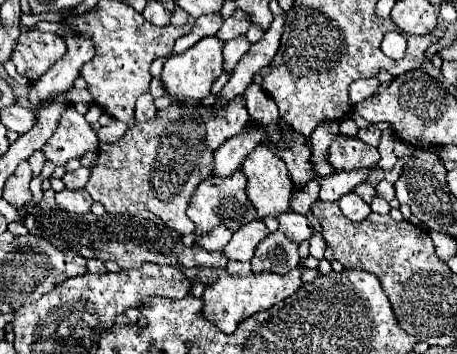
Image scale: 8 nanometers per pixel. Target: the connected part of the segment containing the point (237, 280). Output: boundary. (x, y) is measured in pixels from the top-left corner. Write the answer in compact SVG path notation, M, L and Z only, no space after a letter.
M299 264L297 268L289 270L287 274L275 274L275 272L259 272L259 274L249 274L249 276L225 274L221 278L217 278L217 282L213 282L205 290L205 294L203 294L203 300L205 300L203 314L211 322L215 322L221 332L231 334L241 320L249 318L255 312L267 310L267 308L275 306L277 302L281 302L281 300L289 298L291 294L295 294L303 286L303 278L301 278L303 270L305 270L305 266Z

